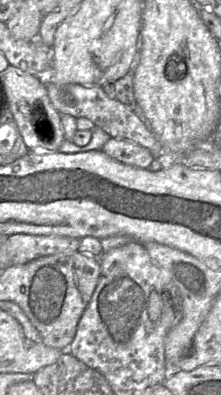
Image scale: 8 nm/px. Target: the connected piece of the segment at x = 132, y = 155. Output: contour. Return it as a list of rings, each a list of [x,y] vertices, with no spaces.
[[[111,137],[101,150],[119,162],[141,169],[147,169],[154,161],[154,157],[147,148],[126,139]]]

